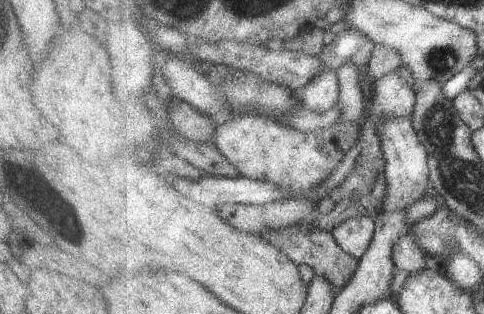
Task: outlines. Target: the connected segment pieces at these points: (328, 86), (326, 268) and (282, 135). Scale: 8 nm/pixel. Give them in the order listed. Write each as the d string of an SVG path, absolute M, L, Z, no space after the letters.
M337 69L327 70L317 76L305 87L297 91L297 96L303 100L303 106L311 112L329 112L337 106L341 94Z
M295 224L285 228L285 230L269 230L264 235L277 248L282 249L287 253L297 264L307 264L316 274L325 276L333 286L336 292L340 293L347 283L353 278L357 267L359 266L359 259L351 254L347 254L339 244L337 239L333 238L333 233L323 232L317 228L311 228L306 224Z
M245 115L233 118L225 124L217 126L215 146L227 157L242 177L269 182L275 184L283 190L291 190L295 194L299 192L309 192L311 188L323 184L335 172L335 168L343 162L347 152L357 145L357 140L361 136L358 122L339 121L329 128L323 130L313 130L313 132L303 132L299 129L289 128L287 125L279 124L275 119L260 117L259 115Z

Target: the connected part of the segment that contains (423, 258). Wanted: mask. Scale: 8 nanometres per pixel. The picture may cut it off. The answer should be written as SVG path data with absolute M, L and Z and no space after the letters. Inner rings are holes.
M412 232L399 238L399 242L393 248L393 260L397 268L408 273L417 272L432 264L427 252L417 242Z

